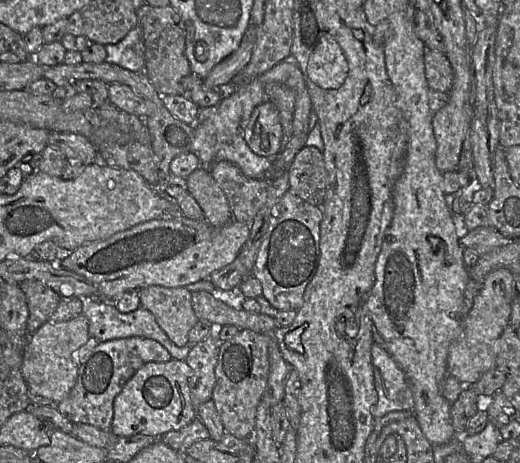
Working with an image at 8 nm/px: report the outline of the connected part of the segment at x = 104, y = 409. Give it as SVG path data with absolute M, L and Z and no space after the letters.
M129 337L100 342L79 365L75 386L56 404L56 408L73 424L87 424L109 431L114 400L127 381L146 363L164 363L171 359L169 352L160 343L148 338Z

